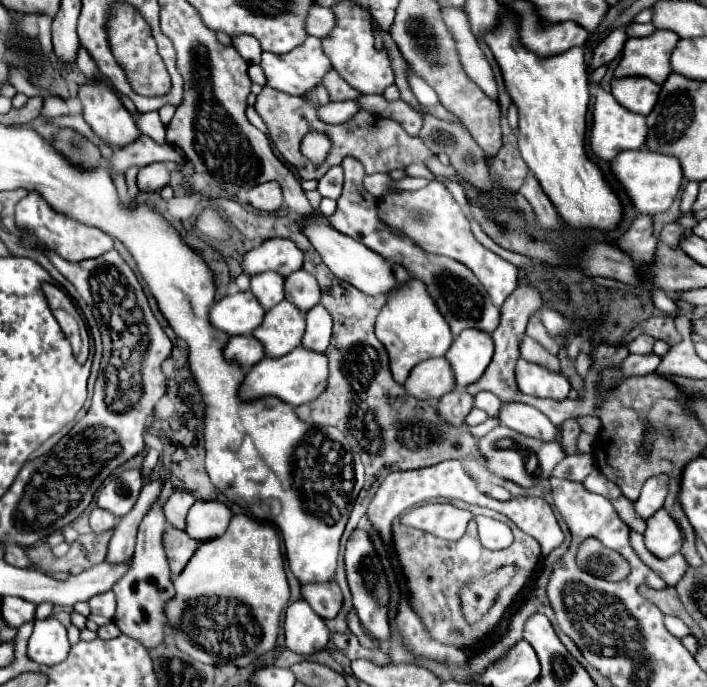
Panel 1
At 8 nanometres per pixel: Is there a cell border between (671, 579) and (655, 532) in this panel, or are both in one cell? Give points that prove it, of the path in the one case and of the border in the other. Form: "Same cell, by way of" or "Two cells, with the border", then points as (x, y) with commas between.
Two cells, with the border (643, 534), (647, 550), (650, 550), (651, 554), (656, 555), (660, 559), (670, 558), (672, 555), (680, 552)

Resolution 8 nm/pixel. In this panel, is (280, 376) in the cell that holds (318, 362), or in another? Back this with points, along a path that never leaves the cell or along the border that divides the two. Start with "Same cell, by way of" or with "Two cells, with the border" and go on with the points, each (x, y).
Same cell, by way of (300, 369)

